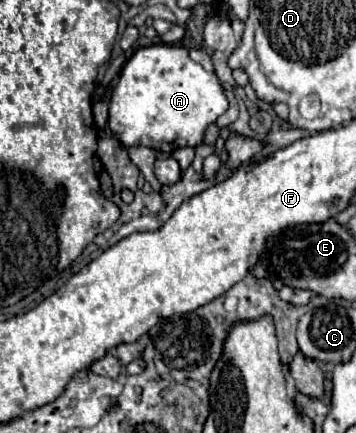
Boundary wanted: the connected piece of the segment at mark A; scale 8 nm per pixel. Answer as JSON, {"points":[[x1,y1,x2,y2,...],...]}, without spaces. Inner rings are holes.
{"points":[[180,45,140,47,120,71,120,79,108,99,108,127,124,147,150,147,172,153,180,147,204,143,208,125,228,109,222,85,214,73,204,71]]}

